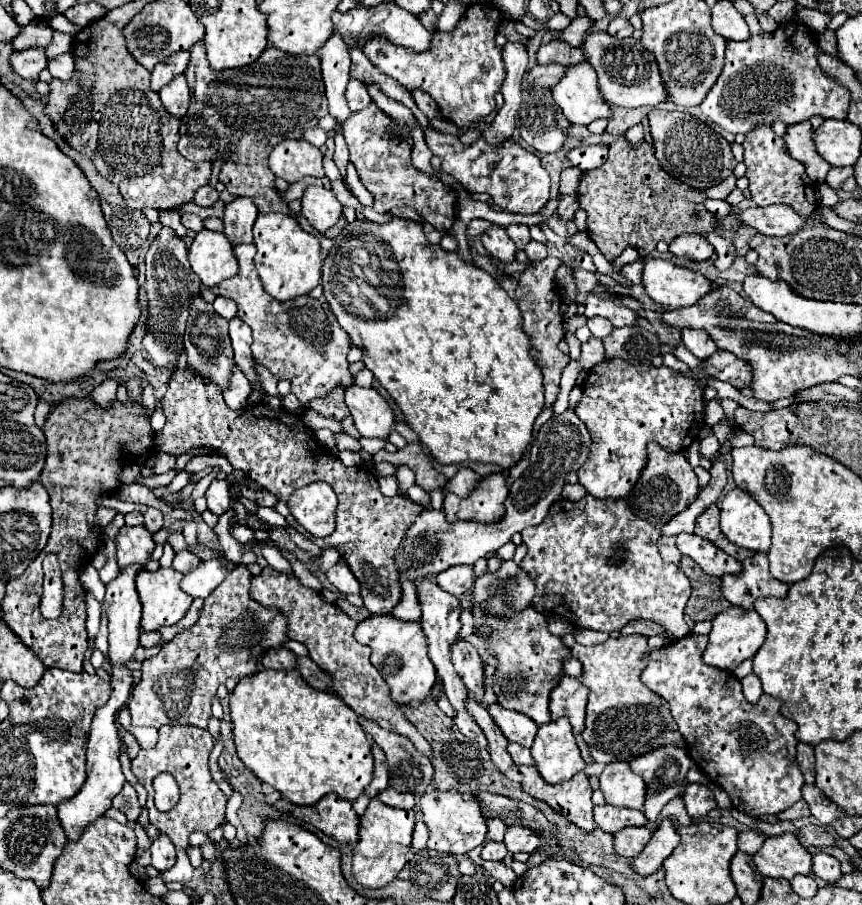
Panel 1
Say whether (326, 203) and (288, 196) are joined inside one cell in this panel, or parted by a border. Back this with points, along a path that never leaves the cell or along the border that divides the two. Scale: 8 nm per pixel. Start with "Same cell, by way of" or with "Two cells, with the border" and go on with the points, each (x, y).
Two cells, with the border (301, 199), (308, 186), (324, 186), (324, 188), (328, 188), (329, 190), (332, 189)

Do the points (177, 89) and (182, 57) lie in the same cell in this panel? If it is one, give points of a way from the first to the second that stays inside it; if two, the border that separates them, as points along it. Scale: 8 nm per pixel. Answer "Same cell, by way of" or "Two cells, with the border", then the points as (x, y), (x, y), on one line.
Two cells, with the border (158, 93), (162, 89), (162, 86), (169, 84), (174, 78), (176, 78), (176, 76), (184, 75)

